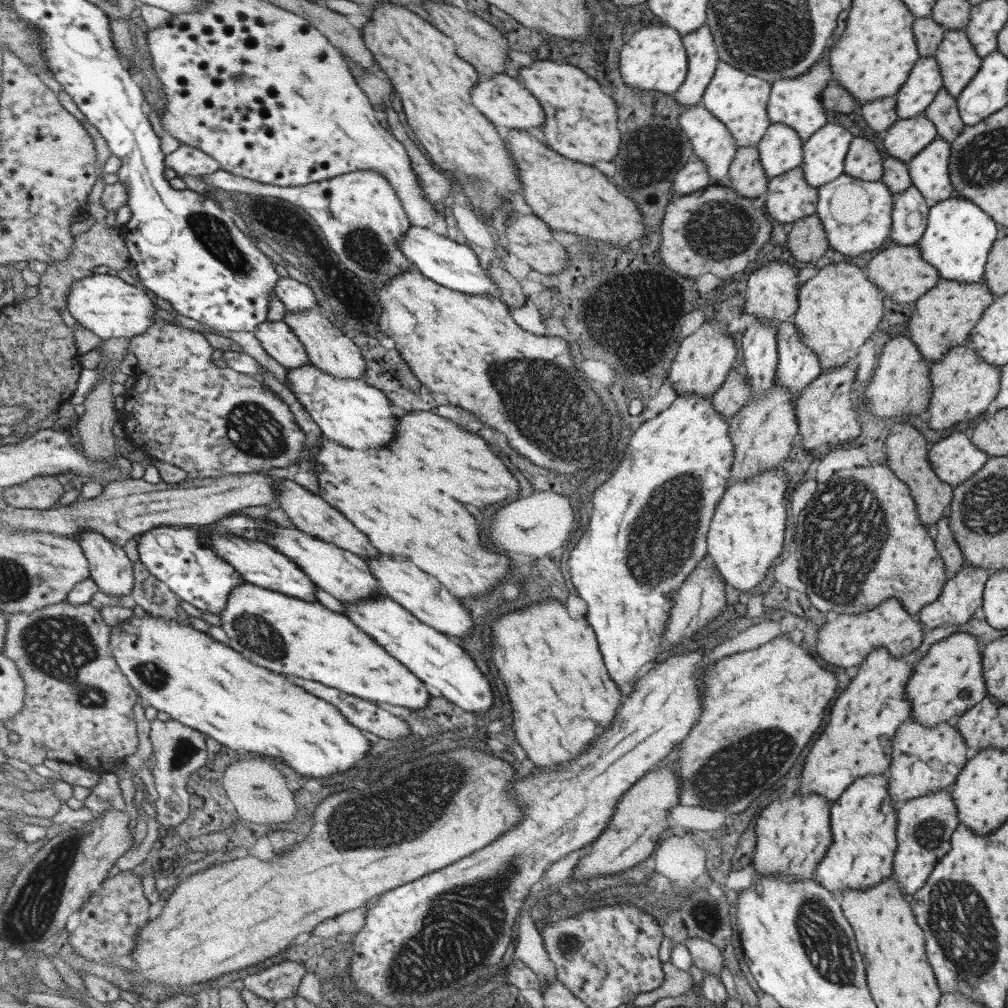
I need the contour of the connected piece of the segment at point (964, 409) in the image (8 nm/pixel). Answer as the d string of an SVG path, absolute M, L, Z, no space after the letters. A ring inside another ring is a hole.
M966 341L961 346L950 348L941 360L931 362L929 366L931 394L926 406L929 410L926 423L933 430L945 430L957 422L981 416L999 390L1001 367L978 358L970 346Z

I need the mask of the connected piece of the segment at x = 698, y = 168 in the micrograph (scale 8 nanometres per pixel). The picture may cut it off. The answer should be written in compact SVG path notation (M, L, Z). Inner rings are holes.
M692 158L681 170L679 170L671 185L674 198L693 194L710 185L707 169L701 159Z

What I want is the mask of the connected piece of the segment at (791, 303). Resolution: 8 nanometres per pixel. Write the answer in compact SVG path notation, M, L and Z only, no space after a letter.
M782 260L769 261L757 271L750 273L742 286L745 303L742 312L751 316L767 318L766 322L777 329L780 322L790 320L797 309L798 270Z

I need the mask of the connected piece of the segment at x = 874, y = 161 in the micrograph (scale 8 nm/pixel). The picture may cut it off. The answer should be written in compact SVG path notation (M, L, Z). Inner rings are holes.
M853 137L845 155L842 174L859 180L880 180L882 162L873 142L865 137Z

